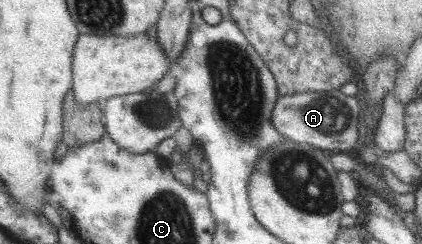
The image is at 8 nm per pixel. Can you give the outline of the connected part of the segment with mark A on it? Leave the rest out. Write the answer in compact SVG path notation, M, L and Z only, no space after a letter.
M337 89L330 91L298 92L290 95L278 95L271 111L271 124L279 135L296 144L307 144L326 153L347 152L357 144L361 108L354 96L346 96Z

